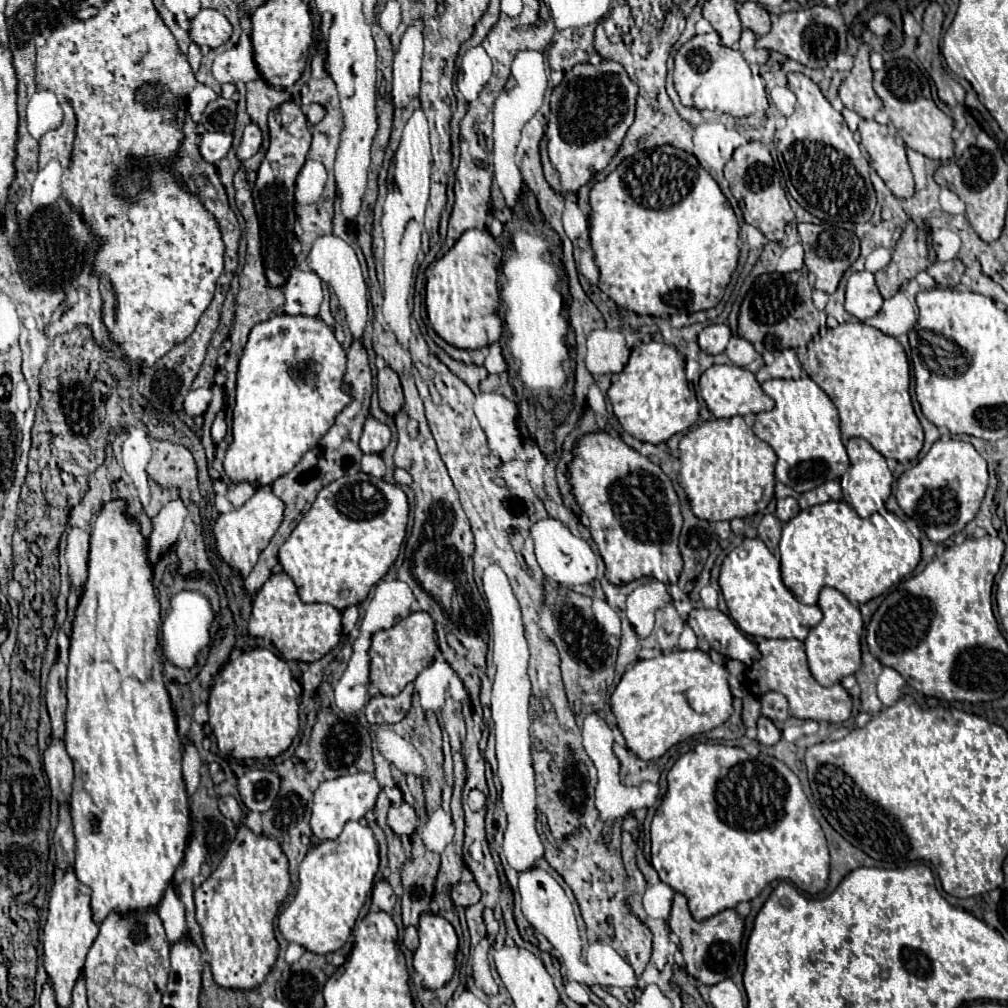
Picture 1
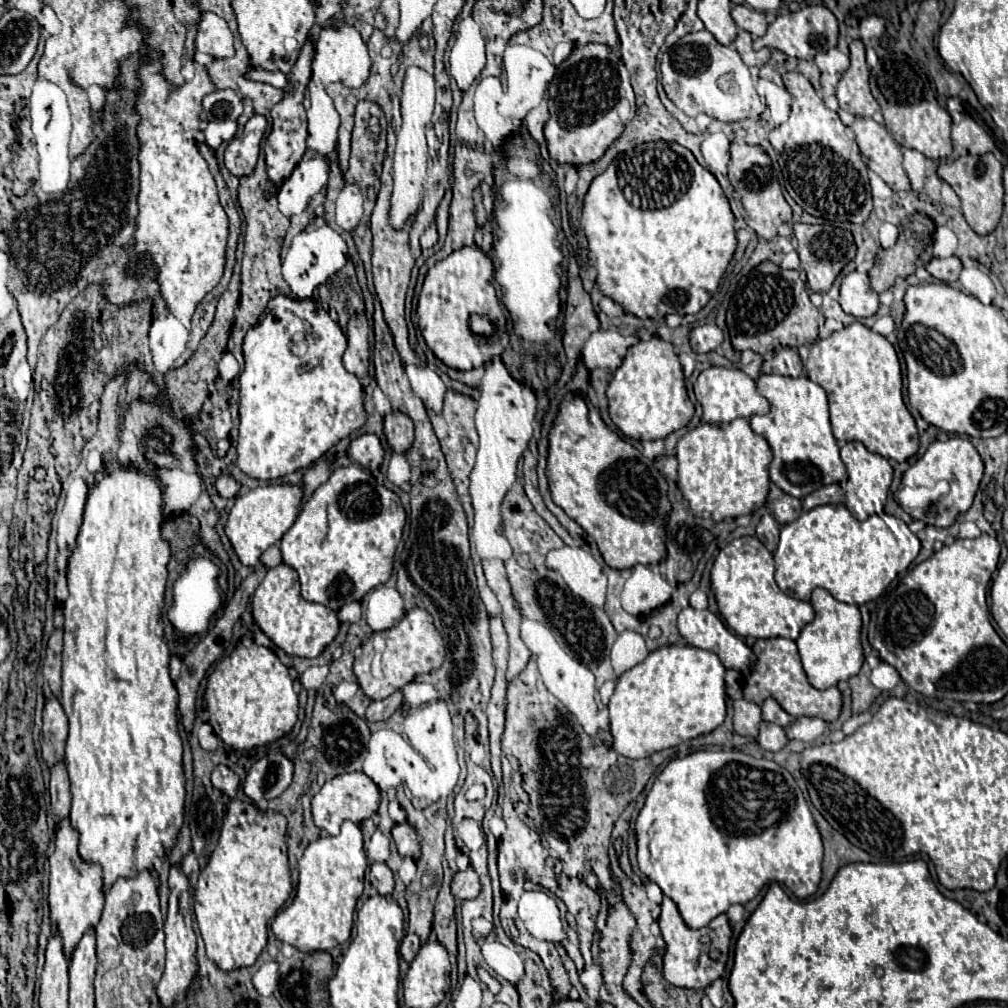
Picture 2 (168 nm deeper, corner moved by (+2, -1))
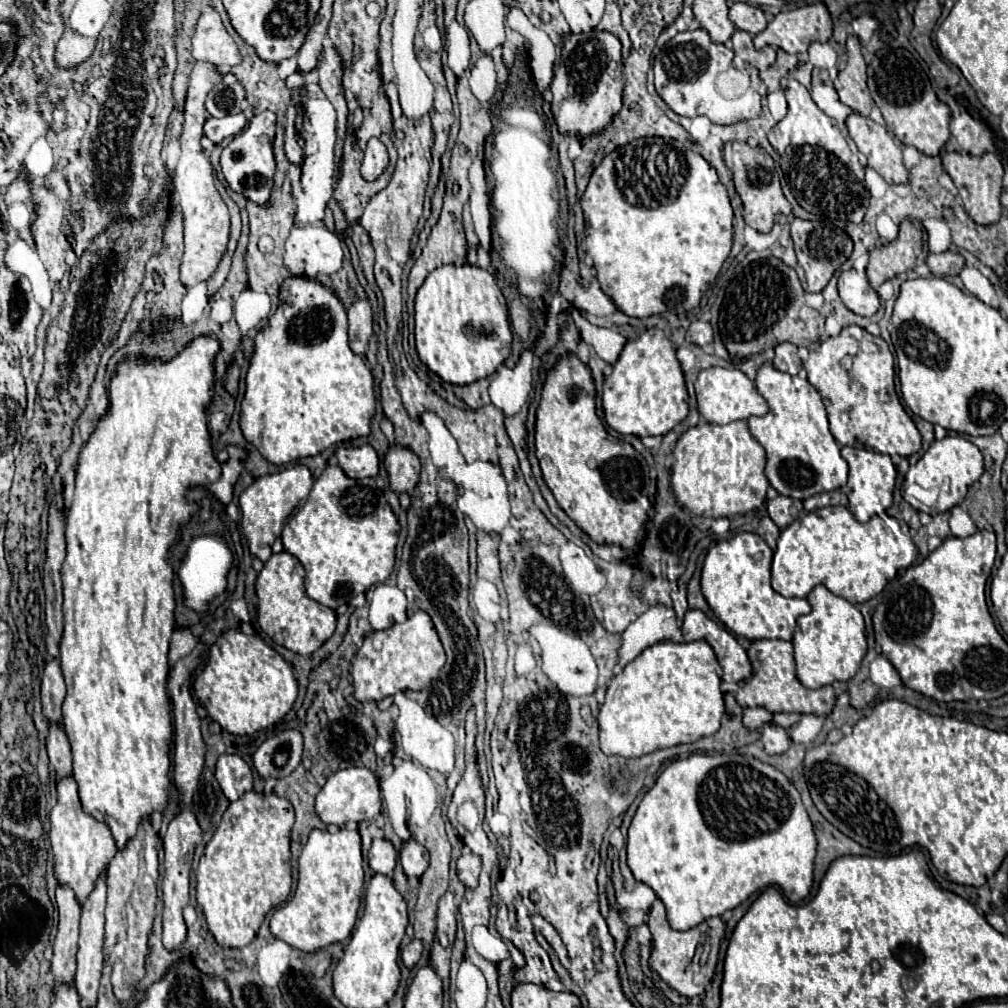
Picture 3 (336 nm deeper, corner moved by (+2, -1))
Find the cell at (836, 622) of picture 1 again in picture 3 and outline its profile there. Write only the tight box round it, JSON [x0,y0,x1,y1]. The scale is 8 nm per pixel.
[793,585,867,689]

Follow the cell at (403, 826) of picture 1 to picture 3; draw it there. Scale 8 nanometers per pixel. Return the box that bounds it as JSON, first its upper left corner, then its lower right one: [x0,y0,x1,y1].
[401,839,429,877]

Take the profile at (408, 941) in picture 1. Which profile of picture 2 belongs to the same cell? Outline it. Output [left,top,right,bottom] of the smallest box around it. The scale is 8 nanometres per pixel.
[401,931,421,963]

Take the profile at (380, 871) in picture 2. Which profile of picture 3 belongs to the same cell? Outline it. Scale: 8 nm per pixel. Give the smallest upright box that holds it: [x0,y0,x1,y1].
[369,837,397,875]

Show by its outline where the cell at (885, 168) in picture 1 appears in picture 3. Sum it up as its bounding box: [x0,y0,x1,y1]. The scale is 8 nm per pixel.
[845,113,909,185]

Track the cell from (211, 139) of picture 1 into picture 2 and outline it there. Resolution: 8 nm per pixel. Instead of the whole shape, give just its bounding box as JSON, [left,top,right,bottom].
[203,121,237,149]

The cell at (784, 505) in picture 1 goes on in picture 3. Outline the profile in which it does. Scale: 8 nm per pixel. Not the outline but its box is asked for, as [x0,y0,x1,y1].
[767,497,793,529]

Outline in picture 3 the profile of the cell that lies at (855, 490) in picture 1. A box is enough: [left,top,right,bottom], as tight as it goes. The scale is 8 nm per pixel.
[841,447,900,535]

